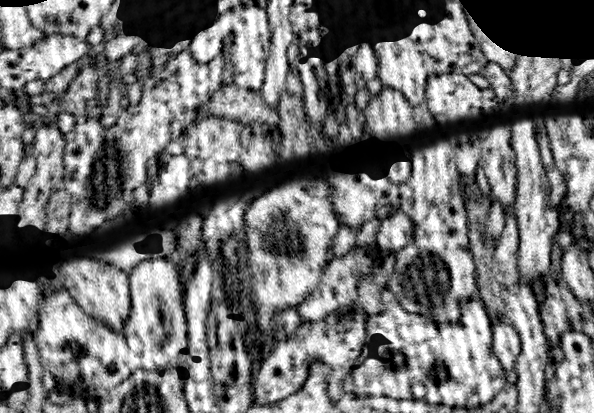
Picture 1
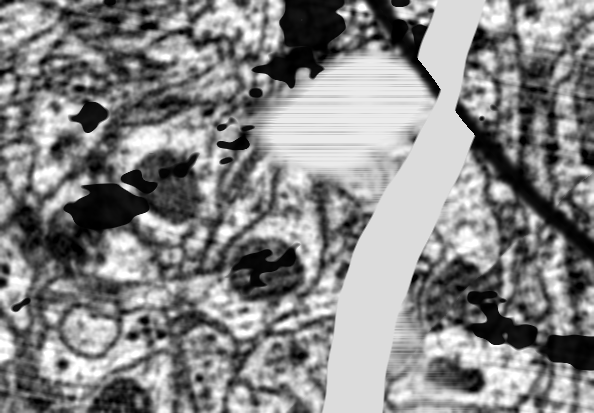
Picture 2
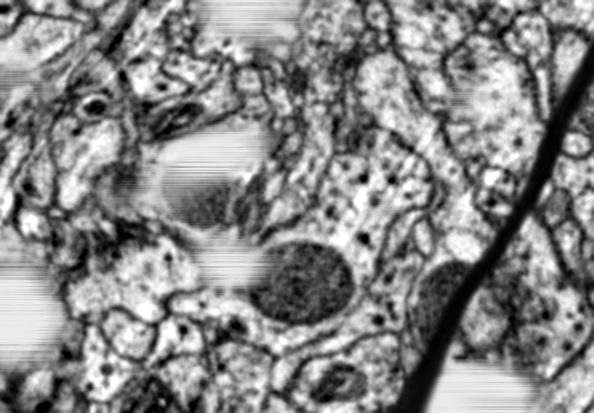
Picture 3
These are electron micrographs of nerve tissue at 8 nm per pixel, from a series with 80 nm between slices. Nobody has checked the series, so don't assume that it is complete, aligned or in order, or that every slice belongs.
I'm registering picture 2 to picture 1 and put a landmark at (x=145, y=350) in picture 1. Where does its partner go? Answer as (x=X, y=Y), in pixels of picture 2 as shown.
(x=122, y=359)

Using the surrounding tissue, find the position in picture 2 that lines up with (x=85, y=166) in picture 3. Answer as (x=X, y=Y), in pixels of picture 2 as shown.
(x=60, y=146)

